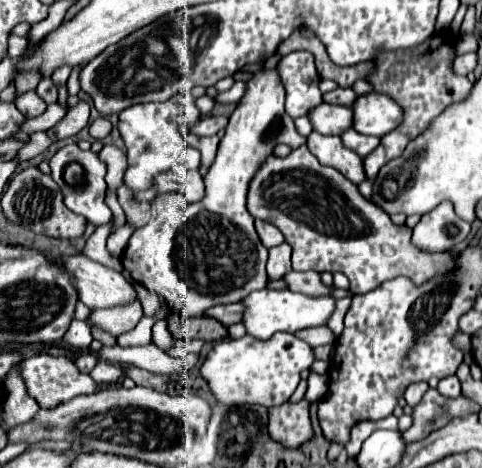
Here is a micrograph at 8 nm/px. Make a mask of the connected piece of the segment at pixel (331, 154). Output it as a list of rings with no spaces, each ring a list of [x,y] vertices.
[[[311,132],[307,136],[307,148],[319,158],[321,164],[333,166],[353,184],[359,186],[363,180],[367,180],[363,170],[363,160],[353,150],[345,148],[339,136],[323,136]]]

